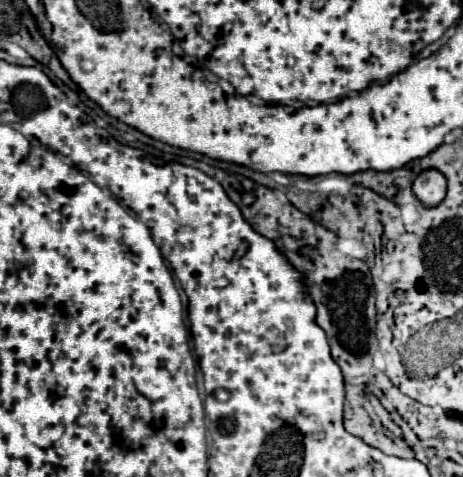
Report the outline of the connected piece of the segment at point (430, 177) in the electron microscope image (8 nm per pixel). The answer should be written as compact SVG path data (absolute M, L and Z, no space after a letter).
M426 170L414 180L412 192L426 208L434 208L446 196L446 178L438 170Z

